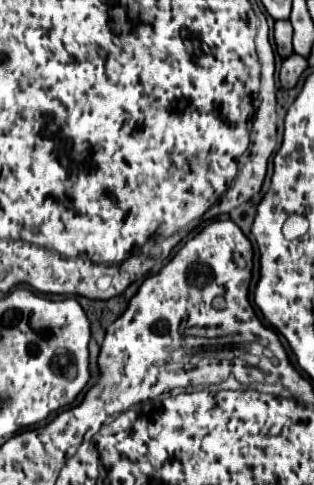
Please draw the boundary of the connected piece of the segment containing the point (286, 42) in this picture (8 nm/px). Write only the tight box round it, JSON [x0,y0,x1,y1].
[275,21,293,59]

